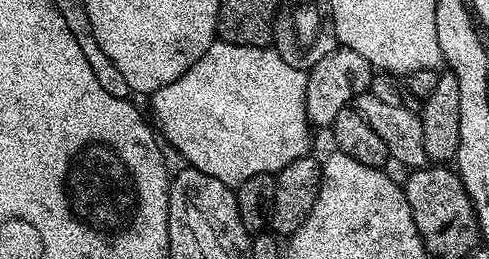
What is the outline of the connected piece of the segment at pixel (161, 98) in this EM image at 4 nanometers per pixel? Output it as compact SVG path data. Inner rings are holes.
M216 39L215 43L209 46L209 50L205 50L205 54L201 54L201 58L197 58L197 62L193 62L193 66L189 66L189 70L185 70L185 74L181 74L181 78L177 78L177 82L169 82L169 86L161 86L161 90L157 90L150 97L152 112L150 115L153 120L153 115L155 115L156 121L154 120L154 123L157 125L162 139L164 141L167 139L187 159L184 161L190 167L201 170L201 174L209 174L209 178L217 178L217 182L238 186L241 182L245 182L245 178L249 178L253 174L261 174L262 172L277 174L282 168L289 166L289 162L308 155L310 148L307 147L311 144L313 128L306 114L307 77L308 73L304 69L289 66L289 62L285 62L285 58L281 58L281 54L277 54L274 47L258 48L252 44L230 44L224 40Z

